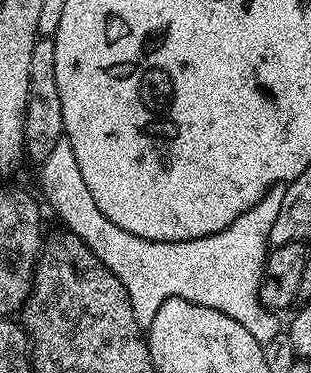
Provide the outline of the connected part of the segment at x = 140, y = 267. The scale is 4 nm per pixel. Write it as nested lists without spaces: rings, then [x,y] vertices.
[[[61,141],[57,144],[57,148],[53,148],[49,160],[42,162],[41,170],[43,172],[39,178],[47,189],[47,198],[51,201],[52,208],[59,213],[60,220],[67,225],[64,227],[70,233],[76,234],[91,249],[93,256],[97,256],[97,260],[101,260],[101,264],[105,264],[105,268],[109,268],[109,272],[113,272],[117,280],[121,280],[129,296],[129,304],[133,304],[133,316],[137,316],[139,326],[144,328],[150,326],[157,308],[161,308],[165,300],[180,298],[223,312],[225,316],[237,320],[237,324],[241,324],[245,332],[249,332],[249,336],[253,336],[253,340],[261,344],[273,340],[273,336],[281,333],[280,315],[267,310],[259,302],[259,285],[263,279],[263,269],[271,246],[269,232],[273,232],[273,220],[277,220],[277,212],[281,212],[281,204],[285,200],[287,191],[286,185],[271,186],[265,192],[265,196],[261,196],[261,200],[257,200],[257,204],[249,208],[249,212],[241,212],[241,216],[237,216],[237,220],[233,220],[233,224],[229,224],[229,228],[221,232],[180,242],[154,242],[145,240],[141,236],[133,236],[133,232],[125,232],[125,228],[117,228],[117,224],[113,224],[113,220],[109,220],[109,216],[105,216],[105,212],[97,208],[97,203],[93,201],[85,180],[81,180],[81,168],[77,168],[73,148],[67,141]]]

